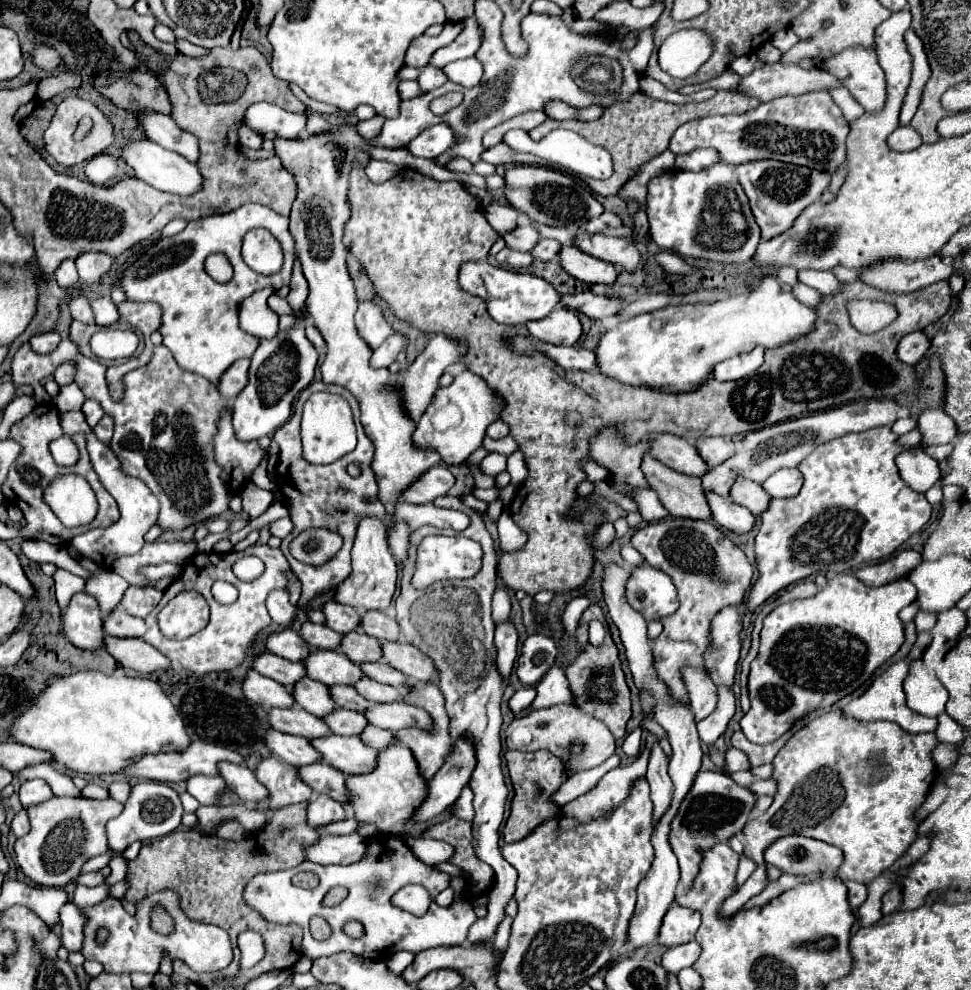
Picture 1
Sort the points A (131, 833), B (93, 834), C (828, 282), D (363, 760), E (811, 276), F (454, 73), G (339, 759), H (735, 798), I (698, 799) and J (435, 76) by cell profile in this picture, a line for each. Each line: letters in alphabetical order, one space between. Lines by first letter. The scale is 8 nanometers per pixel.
A
B
C E
D G
F
H I
J

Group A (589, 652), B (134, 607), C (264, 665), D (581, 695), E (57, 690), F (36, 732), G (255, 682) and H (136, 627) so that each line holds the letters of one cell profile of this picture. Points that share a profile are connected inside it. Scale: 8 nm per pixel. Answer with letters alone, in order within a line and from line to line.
A D
B
C
E F
G
H

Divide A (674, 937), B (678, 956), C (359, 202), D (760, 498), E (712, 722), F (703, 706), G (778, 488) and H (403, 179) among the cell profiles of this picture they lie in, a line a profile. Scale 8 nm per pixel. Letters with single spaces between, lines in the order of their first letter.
A
B
C H
D
E
F
G

